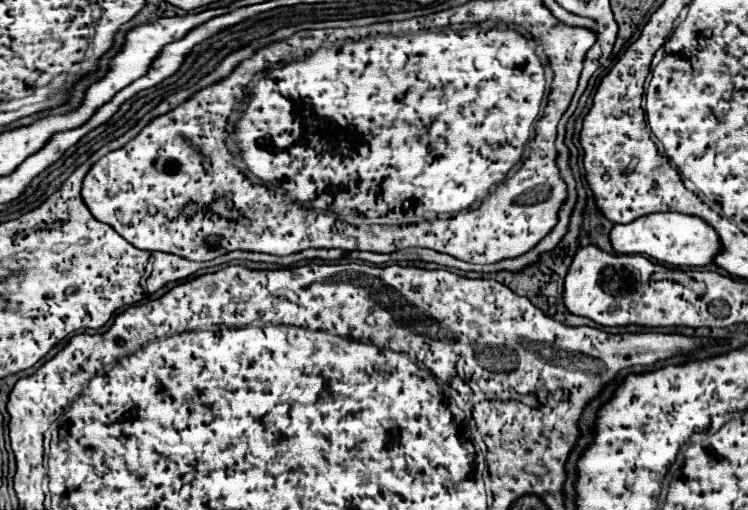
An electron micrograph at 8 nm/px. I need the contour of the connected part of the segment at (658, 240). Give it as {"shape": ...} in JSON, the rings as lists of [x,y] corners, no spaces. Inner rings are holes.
{"shape":[[[669,212],[647,214],[629,224],[615,224],[609,232],[609,240],[619,254],[643,254],[671,266],[707,266],[719,248],[717,232],[713,232],[701,218]]]}

